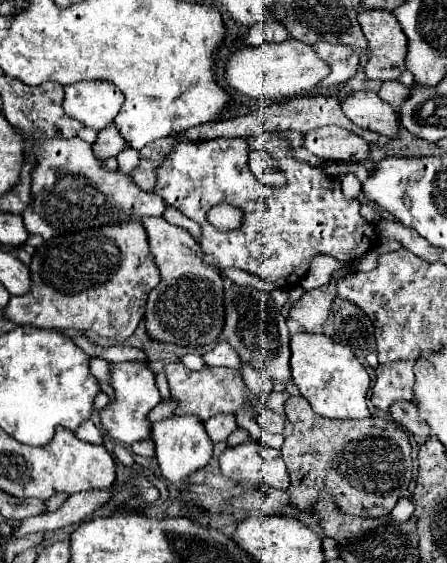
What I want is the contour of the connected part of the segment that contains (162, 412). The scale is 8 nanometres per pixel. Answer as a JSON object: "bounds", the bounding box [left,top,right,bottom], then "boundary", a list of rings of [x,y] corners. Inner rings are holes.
{"bounds":[150,397,178,423],"boundary":[[[168,397],[166,401],[160,401],[152,411],[150,411],[150,421],[156,423],[156,421],[162,421],[162,419],[168,419],[172,417],[174,413],[174,407],[178,407],[178,403],[174,403],[174,397]]]}

